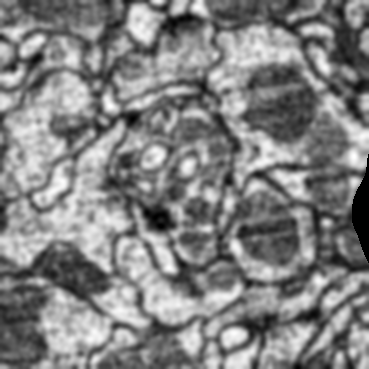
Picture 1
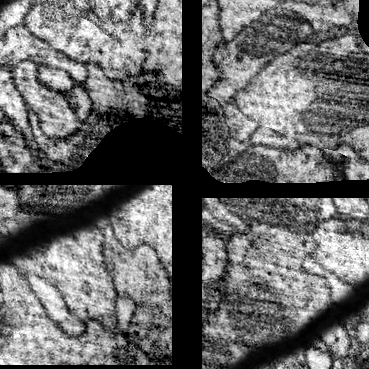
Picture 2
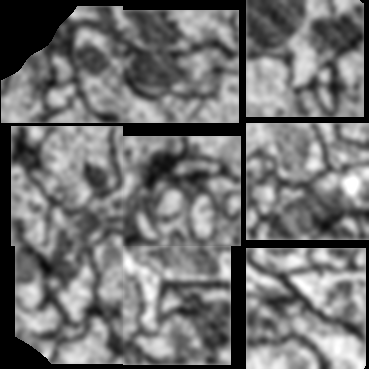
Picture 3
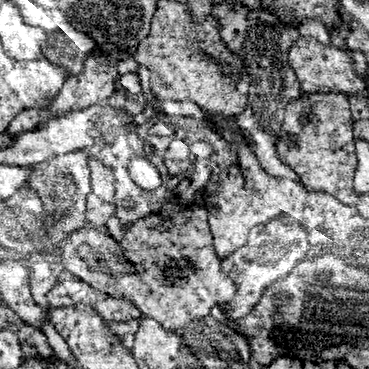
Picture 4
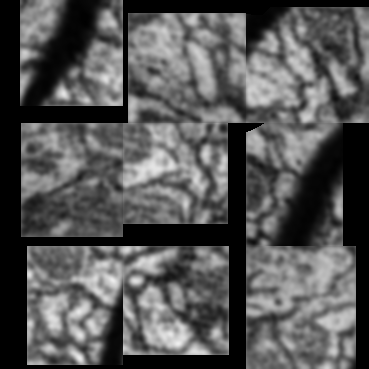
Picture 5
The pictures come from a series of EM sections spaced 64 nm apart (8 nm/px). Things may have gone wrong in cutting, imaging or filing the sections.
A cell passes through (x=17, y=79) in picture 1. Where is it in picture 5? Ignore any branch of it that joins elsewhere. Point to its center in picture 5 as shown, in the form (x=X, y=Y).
(x=266, y=81)

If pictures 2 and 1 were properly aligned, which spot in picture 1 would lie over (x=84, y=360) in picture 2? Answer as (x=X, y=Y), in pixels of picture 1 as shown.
(x=38, y=227)

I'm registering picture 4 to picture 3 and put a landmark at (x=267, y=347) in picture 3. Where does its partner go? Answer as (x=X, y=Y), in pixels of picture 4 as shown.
(x=7, y=101)

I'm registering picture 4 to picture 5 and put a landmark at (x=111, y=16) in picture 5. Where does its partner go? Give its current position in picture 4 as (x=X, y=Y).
(x=276, y=151)

